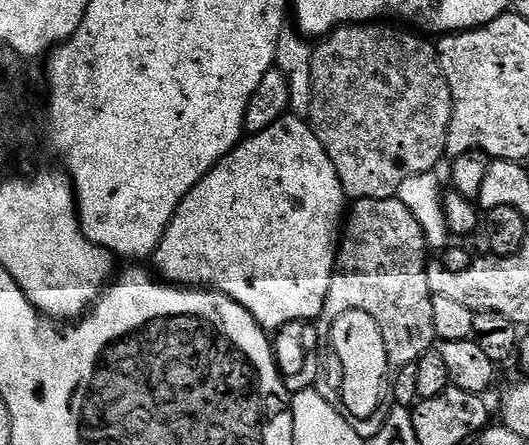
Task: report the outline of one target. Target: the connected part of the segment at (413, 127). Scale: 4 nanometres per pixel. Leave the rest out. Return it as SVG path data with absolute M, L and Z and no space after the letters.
M369 22L352 24L334 29L321 41L318 48L318 72L316 68L316 100L318 96L318 120L316 131L319 138L326 143L330 156L342 173L342 184L354 200L389 200L401 193L404 182L416 174L435 171L442 159L447 159L450 147L450 123L454 120L456 88L448 75L447 65L438 57L438 48L430 40L417 36L414 32L405 32L402 28L385 28L385 23Z

